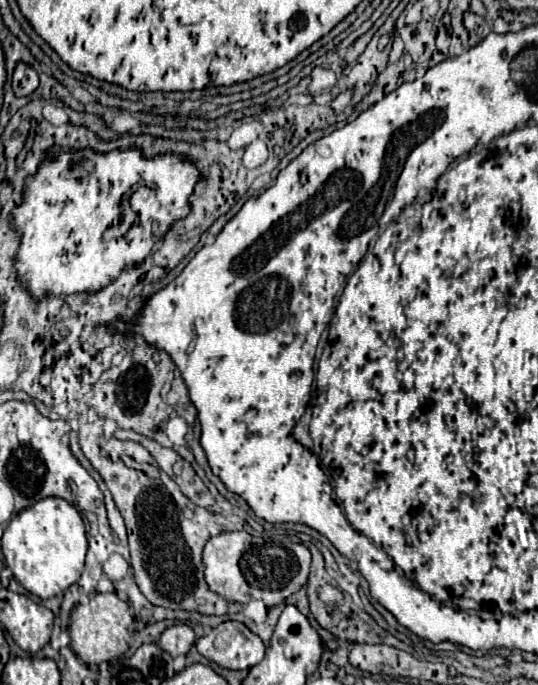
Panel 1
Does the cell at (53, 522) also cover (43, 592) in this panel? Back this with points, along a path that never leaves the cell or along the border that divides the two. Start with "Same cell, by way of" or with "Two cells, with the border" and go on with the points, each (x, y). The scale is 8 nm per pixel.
Same cell, by way of (47, 592)

